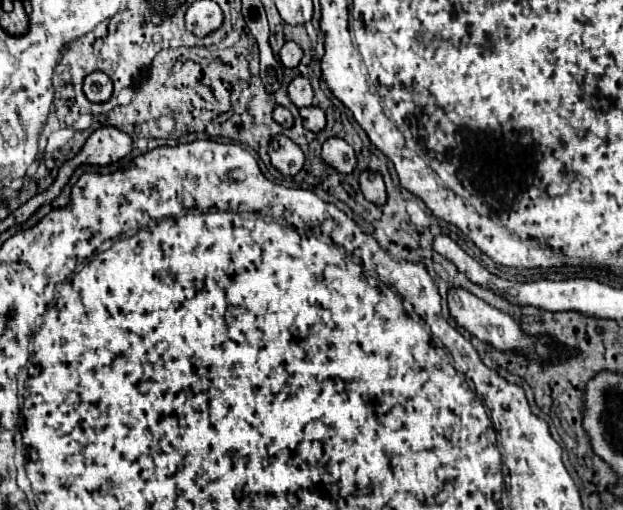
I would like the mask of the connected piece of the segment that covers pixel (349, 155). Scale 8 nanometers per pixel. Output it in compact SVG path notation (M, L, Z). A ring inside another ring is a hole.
M328 138L322 146L322 160L340 174L352 174L356 170L354 148L342 138Z

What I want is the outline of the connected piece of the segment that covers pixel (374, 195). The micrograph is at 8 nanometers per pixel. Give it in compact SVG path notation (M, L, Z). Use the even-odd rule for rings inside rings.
M362 172L360 174L360 188L362 188L362 194L368 202L376 204L376 206L384 206L386 204L386 186L384 186L384 180L382 180L382 174L378 172Z

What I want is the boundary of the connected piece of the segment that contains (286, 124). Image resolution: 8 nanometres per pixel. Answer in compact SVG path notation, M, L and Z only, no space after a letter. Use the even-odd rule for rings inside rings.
M276 106L276 110L274 110L274 120L276 120L282 128L292 128L292 124L294 124L292 114L290 114L286 108L282 108L282 106Z

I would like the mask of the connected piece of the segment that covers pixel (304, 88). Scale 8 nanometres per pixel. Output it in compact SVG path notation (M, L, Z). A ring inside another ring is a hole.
M304 76L294 78L294 80L290 82L290 86L288 86L288 96L290 96L292 104L298 106L298 108L312 106L312 96L314 96L314 94L312 94L312 86L310 86L308 78L304 78Z

